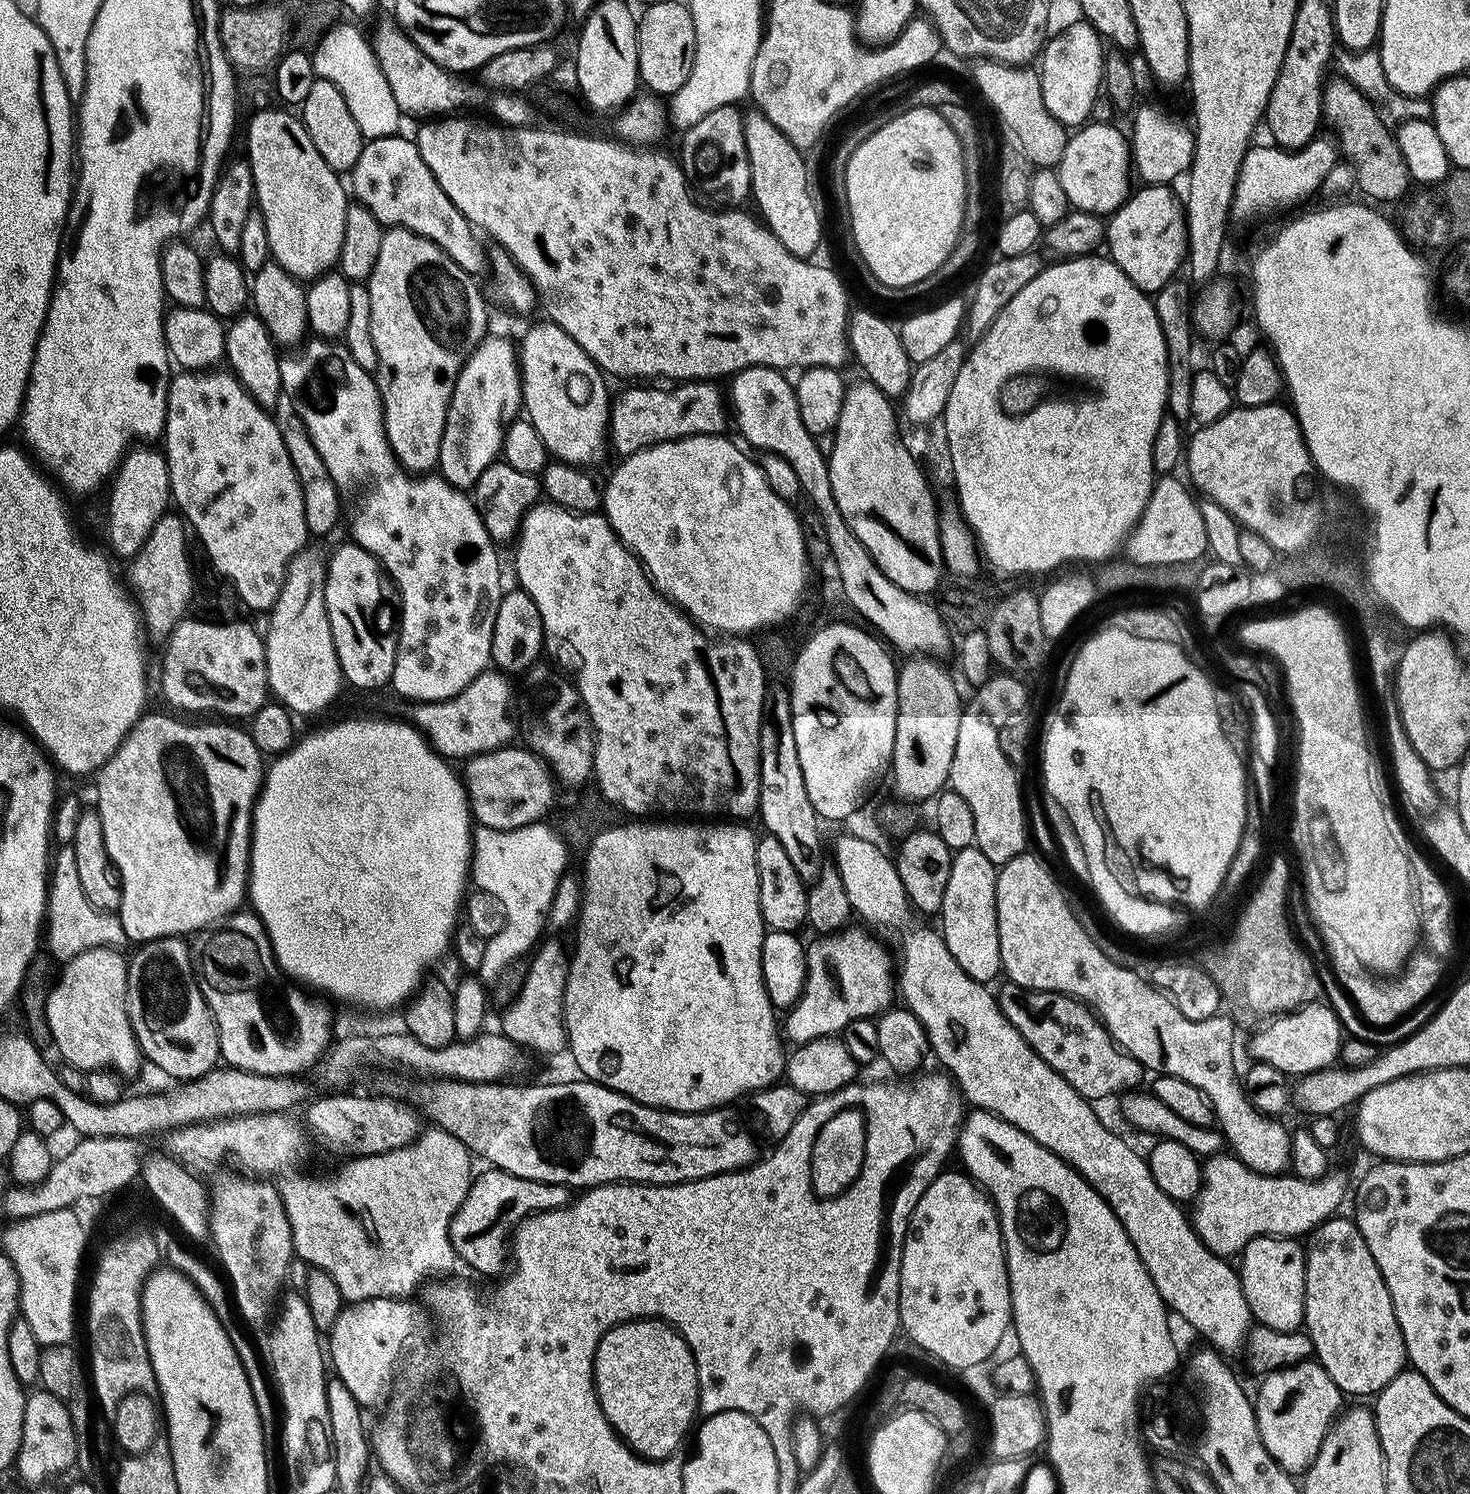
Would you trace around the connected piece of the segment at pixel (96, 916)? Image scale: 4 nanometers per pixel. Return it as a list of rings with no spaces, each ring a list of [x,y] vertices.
[[[71,846],[57,847],[50,864],[46,901],[46,944],[47,940],[47,951],[57,962],[70,961],[86,950],[116,948],[126,940],[119,915],[98,910],[98,906],[93,906],[90,898],[86,898],[86,893],[82,891],[82,881],[78,879],[78,865]]]

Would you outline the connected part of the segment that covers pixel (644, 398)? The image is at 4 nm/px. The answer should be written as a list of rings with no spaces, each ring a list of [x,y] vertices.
[[[694,380],[691,382],[680,382],[675,386],[668,386],[672,388],[636,388],[640,386],[628,386],[632,388],[628,388],[625,390],[621,396],[613,395],[610,400],[610,407],[608,410],[608,438],[610,441],[610,448],[617,452],[617,457],[623,458],[626,456],[633,456],[638,450],[642,450],[643,448],[649,448],[650,446],[654,446],[655,444],[661,444],[662,442],[666,442],[667,440],[681,440],[682,438],[686,438],[687,436],[718,436],[721,435],[725,431],[724,427],[729,427],[730,424],[730,412],[726,407],[726,396],[719,392],[716,389],[717,385],[715,383],[706,381],[706,380]]]

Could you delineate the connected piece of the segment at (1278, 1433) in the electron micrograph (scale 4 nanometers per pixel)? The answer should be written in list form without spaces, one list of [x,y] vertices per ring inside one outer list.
[[[1319,1362],[1292,1364],[1289,1368],[1267,1373],[1261,1379],[1264,1381],[1260,1384],[1260,1393],[1254,1396],[1258,1434],[1262,1434],[1266,1450],[1270,1450],[1274,1462],[1278,1462],[1282,1470],[1293,1474],[1307,1472],[1334,1417],[1341,1411],[1342,1393],[1339,1388],[1332,1386],[1327,1392],[1322,1385],[1308,1381],[1324,1379],[1324,1367]]]

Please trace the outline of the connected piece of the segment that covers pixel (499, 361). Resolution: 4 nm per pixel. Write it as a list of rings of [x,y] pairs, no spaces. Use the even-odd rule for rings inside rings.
[[[485,335],[484,340],[468,355],[468,361],[456,375],[454,394],[450,398],[450,406],[446,414],[446,426],[442,434],[440,447],[439,475],[444,477],[455,488],[461,490],[475,489],[478,478],[491,464],[497,463],[504,447],[504,429],[517,419],[522,408],[520,395],[520,362],[518,348],[504,336]]]

